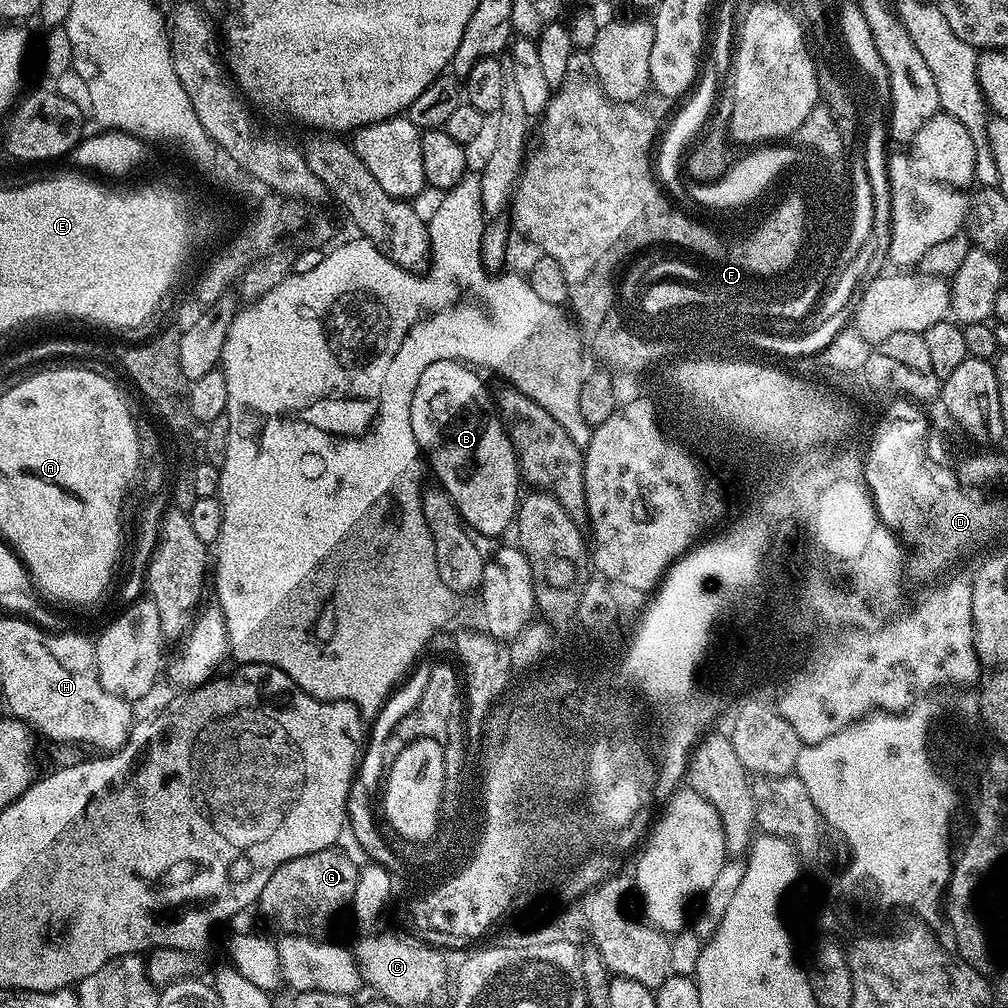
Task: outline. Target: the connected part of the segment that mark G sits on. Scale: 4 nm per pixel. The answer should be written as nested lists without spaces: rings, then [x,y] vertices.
[[[339,847],[323,848],[317,852],[311,852],[298,858],[290,858],[290,862],[282,862],[270,874],[266,886],[262,886],[262,894],[258,901],[258,909],[279,931],[285,936],[319,937],[320,931],[352,903],[352,895],[356,889],[356,883],[360,877],[360,868],[344,852],[339,852]]]

